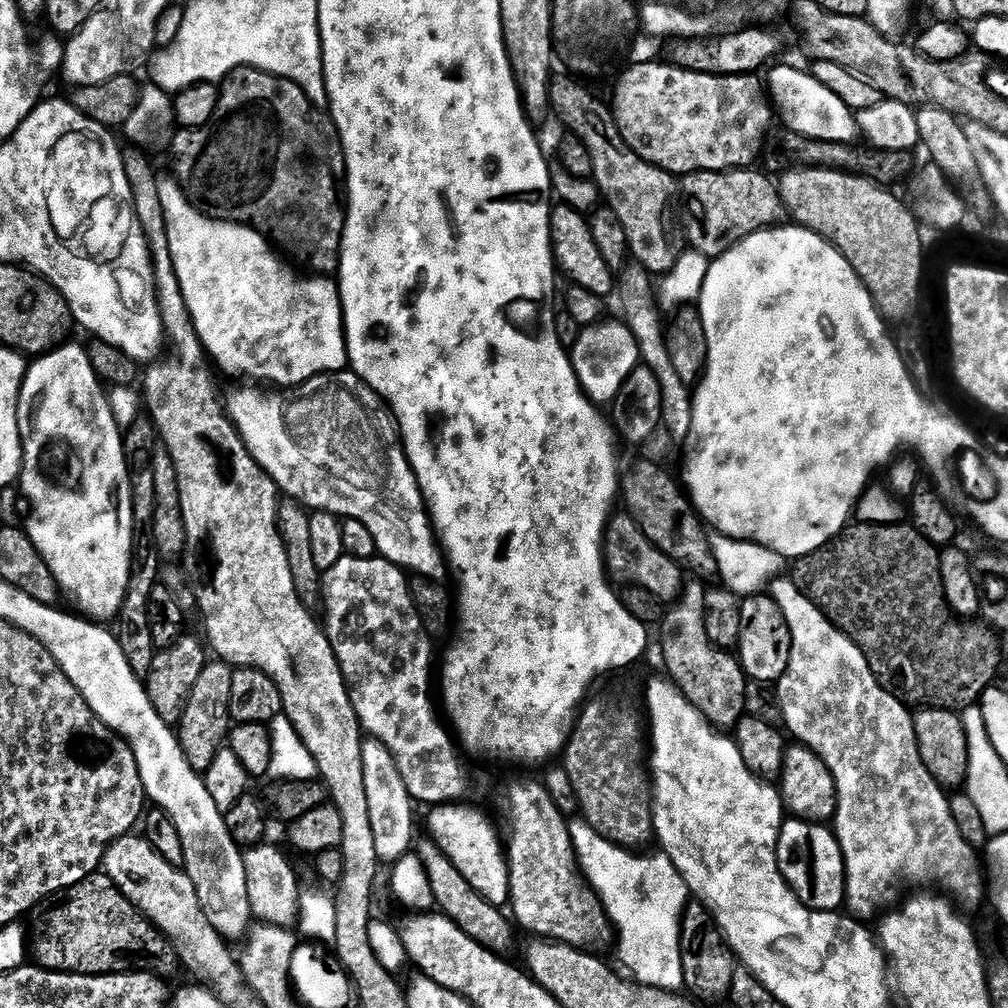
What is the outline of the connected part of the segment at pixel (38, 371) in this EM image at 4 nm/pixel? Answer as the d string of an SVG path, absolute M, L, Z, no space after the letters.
M65 342L58 348L44 353L43 356L33 359L27 365L24 373L24 385L20 388L20 401L18 402L18 430L20 438L24 441L24 461L20 467L20 478L18 481L19 491L22 496L32 503L32 517L26 523L28 537L34 542L38 554L50 566L54 578L60 584L65 593L68 592L76 599L76 604L85 617L96 622L108 622L106 620L119 617L120 607L126 598L126 586L130 582L130 570L132 569L132 531L134 522L134 510L132 509L132 475L128 472L128 463L124 453L124 436L118 426L118 422L112 413L112 402L105 385L96 375L89 356L89 349L83 344L72 344Z

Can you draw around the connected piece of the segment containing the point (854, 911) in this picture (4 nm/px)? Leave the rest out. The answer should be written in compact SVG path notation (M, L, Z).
M791 578L772 580L770 595L774 598L774 602L778 602L782 614L786 614L786 626L790 626L790 634L792 635L790 666L774 688L777 698L780 699L780 712L784 715L785 725L783 724L783 727L789 733L792 731L800 739L797 741L803 747L809 748L814 754L818 754L818 758L822 758L826 762L826 766L836 783L838 806L834 817L834 831L836 841L840 843L842 858L844 859L844 899L847 911L856 918L865 918L864 916L870 915L887 898L888 891L899 882L900 875L903 872L908 880L928 880L933 876L938 883L948 886L949 890L953 892L953 894L951 893L953 897L958 896L968 904L976 904L980 899L983 901L986 896L986 872L982 867L981 857L978 855L977 849L972 848L970 842L966 842L966 838L962 838L962 833L958 830L958 822L954 822L954 814L948 805L949 797L946 795L945 789L931 776L930 771L922 762L922 755L920 755L918 748L918 738L914 734L913 713L910 711L909 705L898 699L897 696L889 694L876 681L876 675L870 670L868 660L862 654L860 647L824 617L822 610L818 610L818 606L814 606L814 602L810 602L810 598L806 598L806 594L802 594L802 590L796 585L795 580Z

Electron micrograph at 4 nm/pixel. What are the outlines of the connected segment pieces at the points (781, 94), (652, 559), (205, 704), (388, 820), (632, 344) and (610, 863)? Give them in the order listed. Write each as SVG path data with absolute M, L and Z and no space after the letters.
M786 64L773 65L766 74L766 88L781 123L790 130L819 141L853 143L858 136L855 113L836 94L822 86L810 72Z
M616 514L609 519L608 526L604 529L603 546L606 571L617 585L620 583L620 586L624 586L631 582L637 588L650 590L650 594L665 602L675 601L679 597L686 583L681 565L672 557L662 554L662 550L658 550L658 546L654 546L654 542L642 534L632 516Z
M219 658L208 662L199 675L198 682L194 684L185 712L179 720L180 745L190 766L198 770L207 770L210 762L214 762L214 758L229 739L230 729L234 724L230 714L230 685L234 683L233 671L233 665Z
M365 739L362 746L362 775L366 782L366 799L370 805L370 827L374 829L374 850L378 850L381 861L395 862L400 860L409 855L414 844L414 835L412 836L412 827L416 824L415 818L412 817L414 801L412 795L406 790L406 782L402 780L402 774L398 770L391 750L381 740Z
M601 322L583 329L578 342L570 350L576 377L589 400L597 406L608 406L615 401L625 382L641 363L638 342L623 322Z
M583 818L573 819L568 829L582 876L603 905L614 932L616 928L620 960L628 967L627 975L648 988L679 993L684 988L680 920L690 893L674 862L660 850L653 856L639 856L639 851L622 848L602 838Z

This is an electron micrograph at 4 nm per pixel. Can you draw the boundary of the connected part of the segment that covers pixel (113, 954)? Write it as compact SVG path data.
M103 871L49 896L35 909L31 920L31 955L32 952L36 955L35 963L39 967L47 968L50 972L73 972L79 976L109 976L111 972L151 972L154 976L169 978L168 976L182 968L172 943L124 897L122 890L118 890L115 882Z

